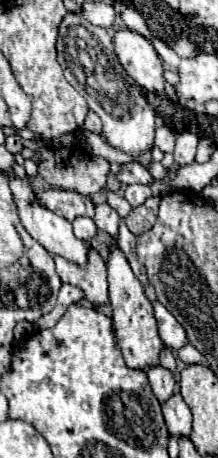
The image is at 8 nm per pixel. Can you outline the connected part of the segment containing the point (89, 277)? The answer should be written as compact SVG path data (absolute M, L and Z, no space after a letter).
M90 250L88 262L84 266L72 266L72 262L64 262L64 258L56 260L56 272L62 282L68 282L84 292L84 298L92 304L108 304L108 282L106 282L106 266L104 258Z

